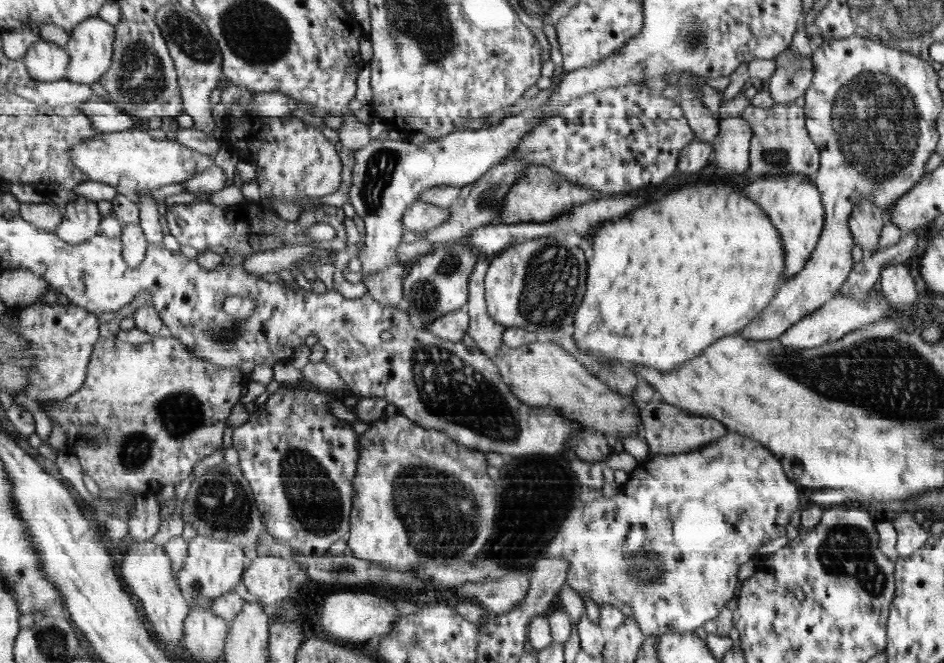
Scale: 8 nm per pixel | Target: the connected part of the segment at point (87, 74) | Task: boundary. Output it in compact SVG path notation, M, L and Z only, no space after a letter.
M93 16L89 20L85 20L83 24L79 24L73 32L71 32L71 40L65 46L71 54L71 66L69 66L69 82L77 82L77 84L93 84L99 82L111 68L113 68L113 60L115 60L115 42L117 42L117 26L109 24L107 20Z

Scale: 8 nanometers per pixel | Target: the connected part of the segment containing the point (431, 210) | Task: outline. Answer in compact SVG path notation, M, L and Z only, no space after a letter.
M417 202L413 204L407 212L405 212L405 218L403 218L403 228L405 230L411 230L411 232L427 232L427 230L433 230L437 228L439 224L447 222L451 216L449 216L451 210L447 208L437 208L433 204L425 204L425 202Z

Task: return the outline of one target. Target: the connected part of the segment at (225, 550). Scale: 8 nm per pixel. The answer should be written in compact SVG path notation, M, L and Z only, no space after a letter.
M197 536L189 542L189 556L181 572L175 572L177 582L181 584L185 596L193 598L211 598L217 602L221 596L229 596L231 590L243 582L249 560L243 554L243 546L233 542L219 542L211 536Z

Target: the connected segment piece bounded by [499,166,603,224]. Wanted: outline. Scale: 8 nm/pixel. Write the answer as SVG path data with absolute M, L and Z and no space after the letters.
M527 166L525 172L521 172L517 184L513 184L513 188L509 190L505 202L501 202L499 218L501 224L545 224L545 222L553 222L557 216L565 214L567 210L571 210L581 202L601 200L601 198L603 194L571 184L547 166Z

